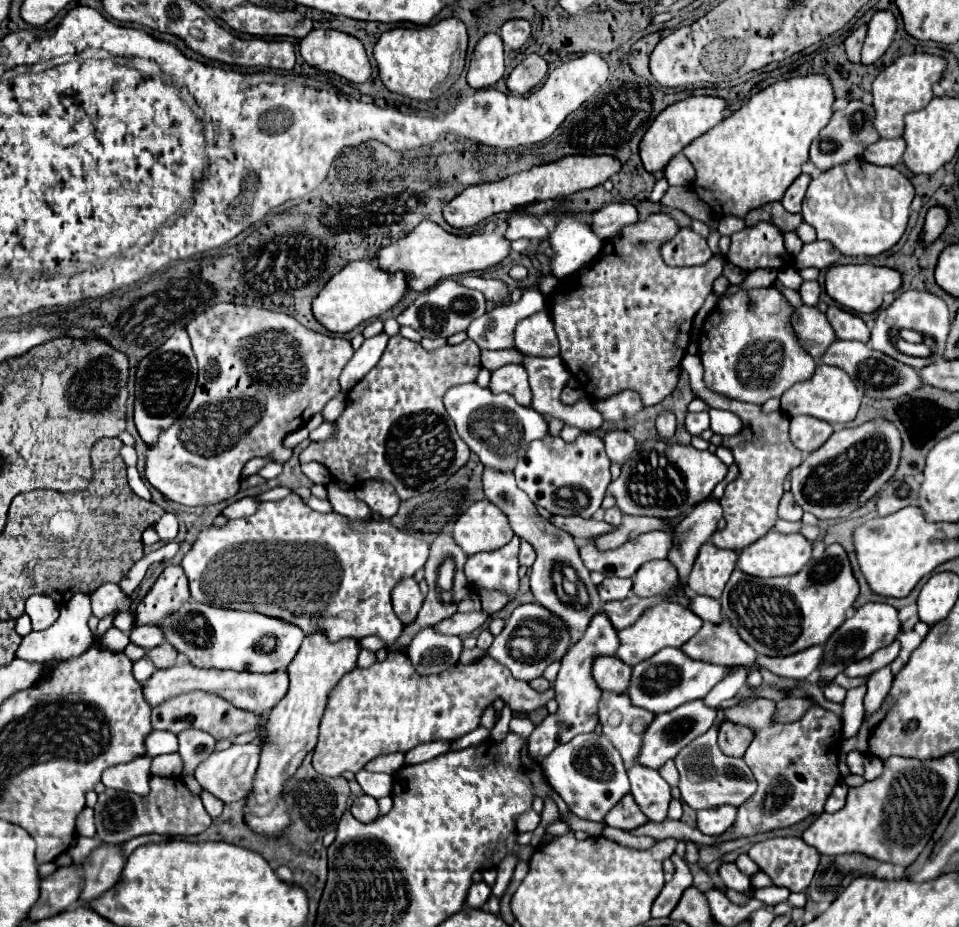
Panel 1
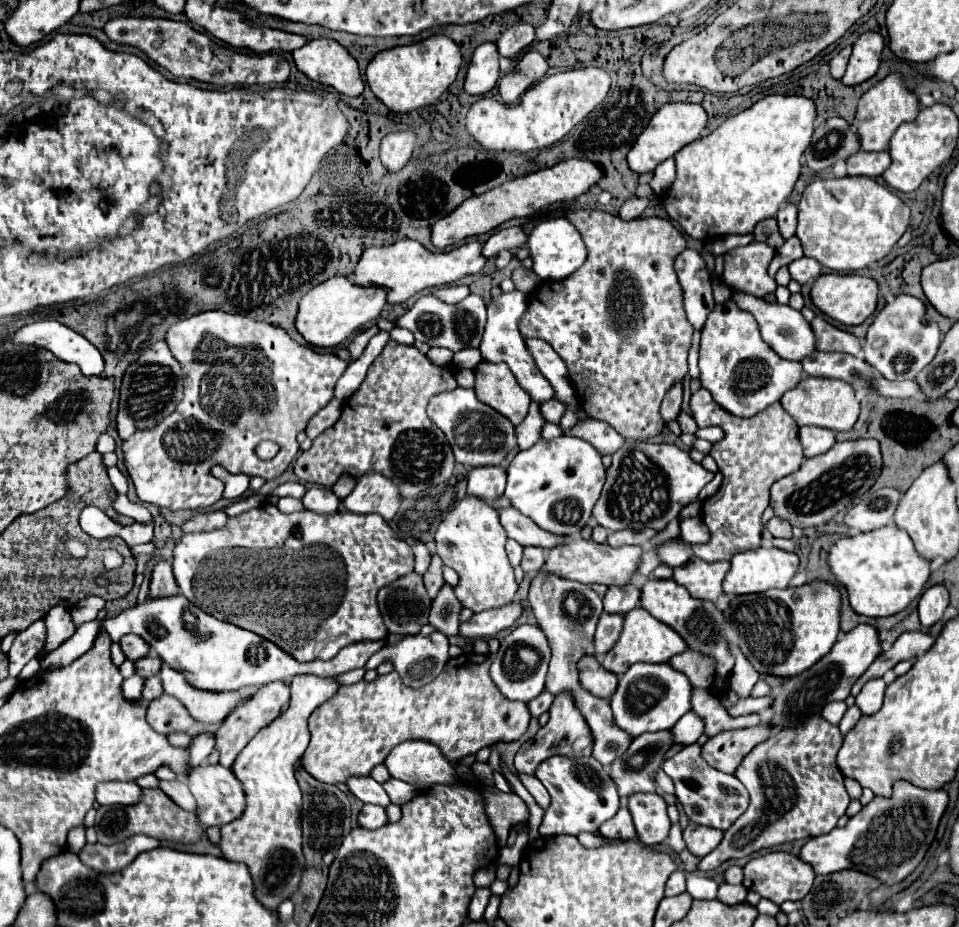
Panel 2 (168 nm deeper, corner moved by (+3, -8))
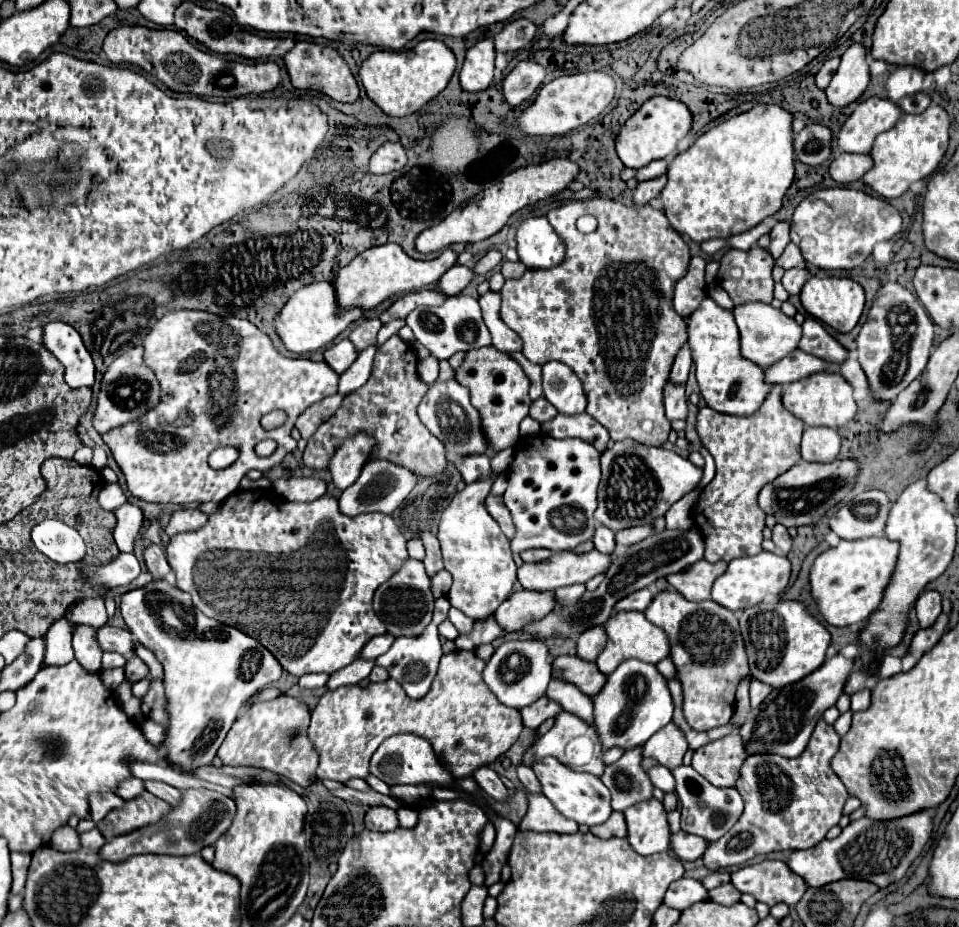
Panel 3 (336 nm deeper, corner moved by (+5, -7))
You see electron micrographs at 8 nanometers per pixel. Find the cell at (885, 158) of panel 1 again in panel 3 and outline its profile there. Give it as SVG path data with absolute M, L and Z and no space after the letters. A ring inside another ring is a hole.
M841 152L829 168L829 174L833 180L837 182L855 182L861 180L863 174L867 174L867 170L871 170L873 162L869 154L847 154Z

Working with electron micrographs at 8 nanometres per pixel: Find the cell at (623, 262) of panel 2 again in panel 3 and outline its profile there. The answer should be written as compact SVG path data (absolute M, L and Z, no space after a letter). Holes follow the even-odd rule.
M599 196L599 198L591 198L591 200L575 200L575 202L563 204L559 208L553 208L547 214L547 218L549 218L551 226L555 228L555 232L565 240L565 244L567 244L567 258L565 258L563 264L559 264L555 268L549 268L549 270L527 270L523 274L523 278L507 280L503 290L501 290L501 296L503 296L501 318L523 340L523 354L525 354L525 358L529 358L533 364L545 364L549 360L559 360L559 362L567 364L581 378L583 390L587 394L587 414L591 414L597 422L601 422L609 430L611 440L619 442L619 440L631 438L631 440L637 440L637 442L641 442L645 446L661 446L667 440L669 432L671 432L671 424L665 418L665 410L663 410L663 388L665 388L669 372L671 372L671 362L675 362L675 354L689 340L687 338L687 322L673 310L673 288L679 282L679 278L683 278L685 272L687 272L687 266L689 266L689 260L691 260L689 246L671 228L667 216L661 210L657 210L657 208L653 208L649 204L647 206L625 206L621 202L609 200L605 196ZM583 214L591 214L591 216L597 218L599 226L597 226L595 232L581 234L575 228L577 218L583 216Z

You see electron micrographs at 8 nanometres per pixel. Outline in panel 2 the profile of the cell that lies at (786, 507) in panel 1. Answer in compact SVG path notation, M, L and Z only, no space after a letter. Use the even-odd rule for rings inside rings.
M773 517L773 519L767 523L767 529L769 529L769 533L771 533L773 537L783 537L783 539L791 539L791 537L793 537L793 535L791 535L791 525L785 523L785 521L781 521L781 519L777 519L777 517Z

